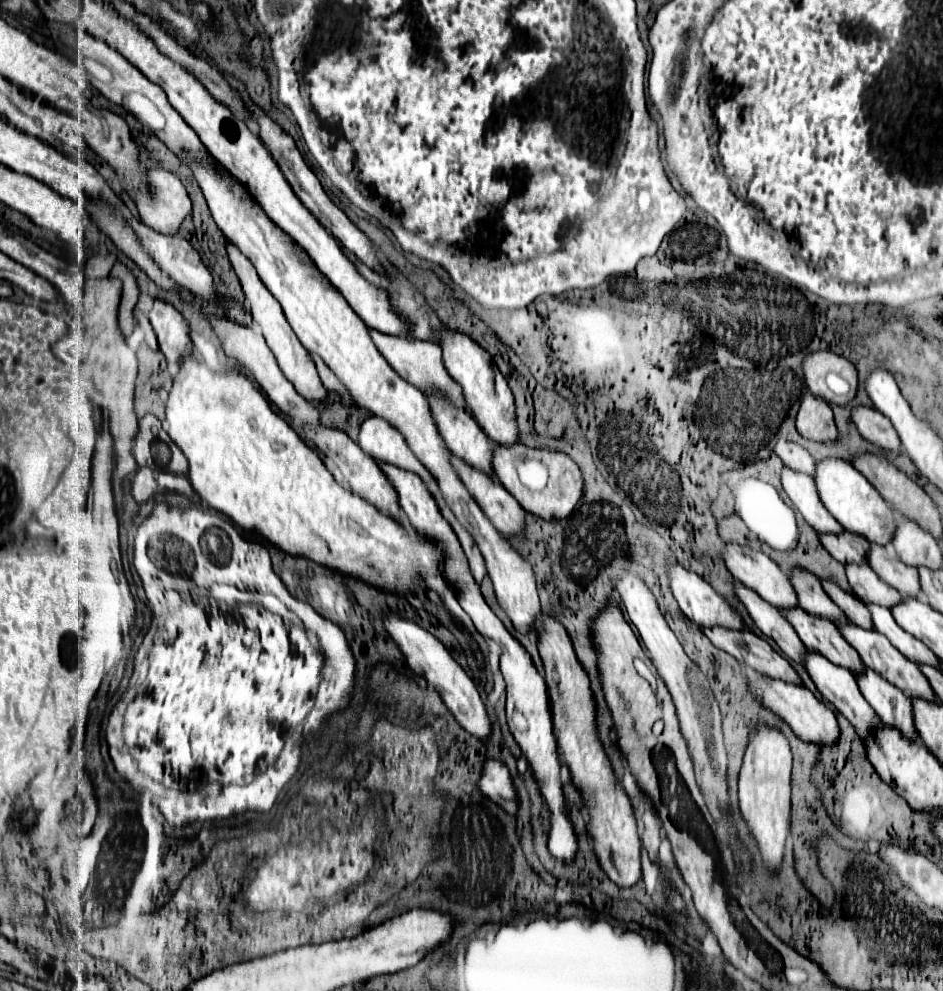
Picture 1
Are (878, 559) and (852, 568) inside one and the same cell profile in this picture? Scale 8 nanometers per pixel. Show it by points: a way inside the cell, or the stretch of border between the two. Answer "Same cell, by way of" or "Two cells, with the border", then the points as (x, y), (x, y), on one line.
Two cells, with the border (866, 560), (873, 568), (873, 571), (886, 584), (897, 589), (903, 597)

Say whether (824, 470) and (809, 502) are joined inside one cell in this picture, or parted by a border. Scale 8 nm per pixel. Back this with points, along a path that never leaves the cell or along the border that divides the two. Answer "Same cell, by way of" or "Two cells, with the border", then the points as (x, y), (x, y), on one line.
Two cells, with the border (812, 476), (821, 503), (825, 506), (825, 509), (827, 509), (827, 511), (844, 527), (844, 530)

